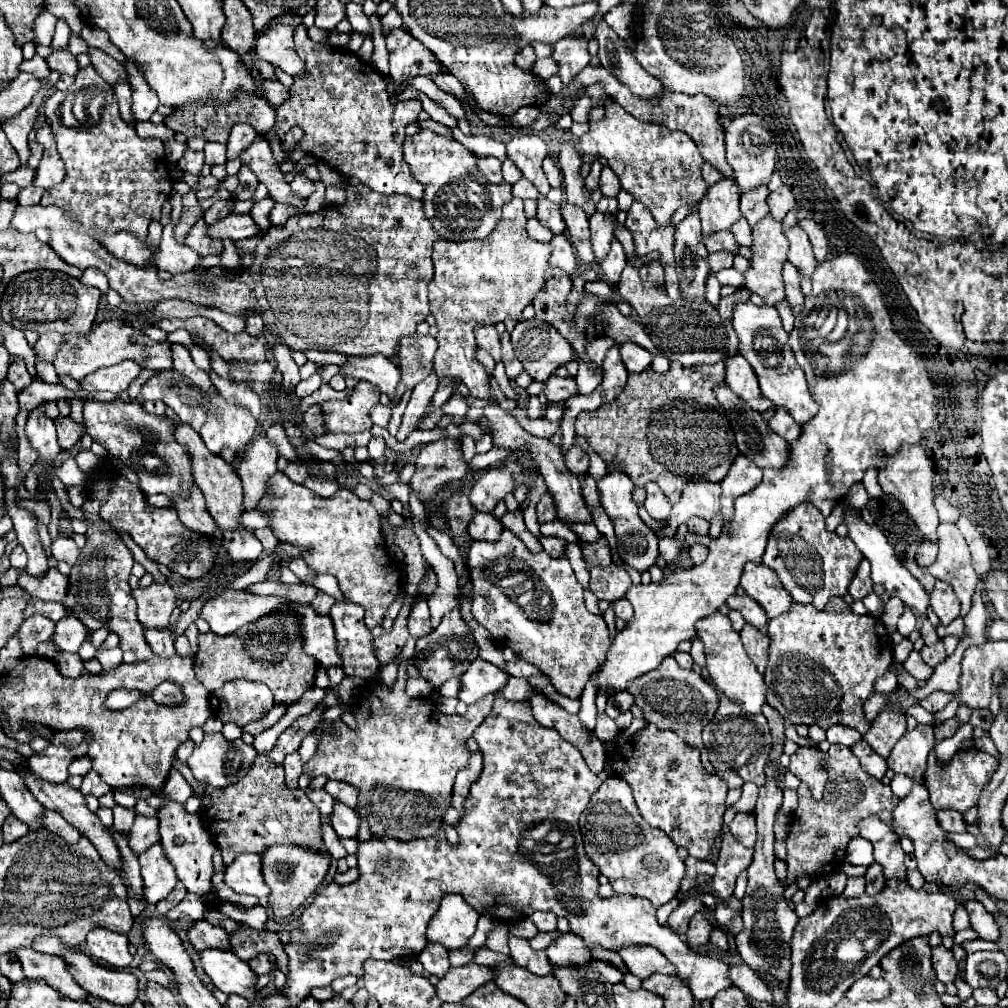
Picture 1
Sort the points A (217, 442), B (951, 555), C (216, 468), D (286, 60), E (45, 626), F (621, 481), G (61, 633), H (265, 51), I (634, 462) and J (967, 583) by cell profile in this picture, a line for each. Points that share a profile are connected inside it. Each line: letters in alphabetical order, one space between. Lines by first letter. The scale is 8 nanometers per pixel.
A
B J
C
D H
E
F
G
I

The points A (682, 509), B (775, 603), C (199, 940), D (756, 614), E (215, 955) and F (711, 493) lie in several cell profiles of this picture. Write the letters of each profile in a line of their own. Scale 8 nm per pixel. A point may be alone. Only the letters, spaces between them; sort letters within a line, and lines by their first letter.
A F
B
C
D
E

